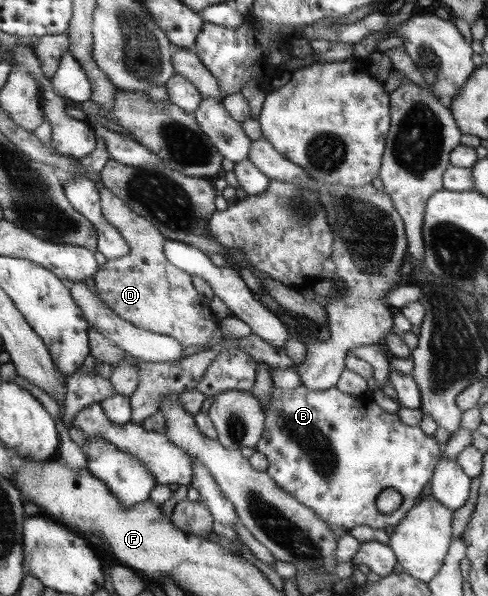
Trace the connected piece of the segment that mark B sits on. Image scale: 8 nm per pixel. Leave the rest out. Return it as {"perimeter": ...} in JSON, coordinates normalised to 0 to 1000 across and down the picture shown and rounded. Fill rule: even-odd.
{"perimeter":[[[619,646],[598,654],[561,649],[553,671],[551,680],[535,676],[543,723],[523,752],[549,770],[551,780],[543,790],[584,824],[639,851],[674,881],[705,883],[711,893],[738,881],[777,888],[811,883],[848,849],[852,836],[885,802],[893,775],[900,775],[908,758],[889,732],[869,728],[859,715],[826,710],[816,695],[783,688],[756,659],[725,664],[689,649],[631,654]],[[799,817],[824,831],[826,841],[818,852],[789,862],[770,854],[770,834],[781,822]]]}

